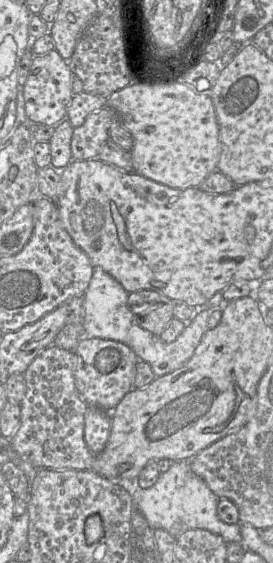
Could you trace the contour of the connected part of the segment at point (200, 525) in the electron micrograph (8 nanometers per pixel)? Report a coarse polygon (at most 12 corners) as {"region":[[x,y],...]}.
{"region":[[172,462],[152,487],[134,485],[135,508],[153,530],[205,529],[241,542],[219,518],[220,499]]}

